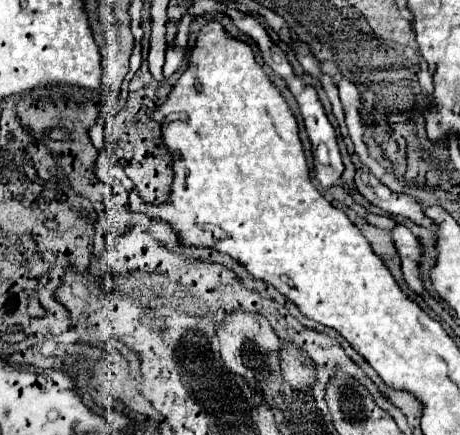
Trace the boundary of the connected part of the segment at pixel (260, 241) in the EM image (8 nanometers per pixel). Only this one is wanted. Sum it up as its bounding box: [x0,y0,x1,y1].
[145,24,359,300]

